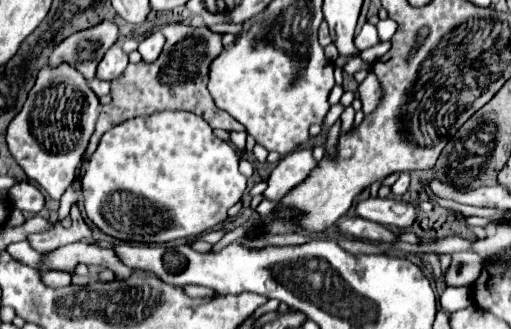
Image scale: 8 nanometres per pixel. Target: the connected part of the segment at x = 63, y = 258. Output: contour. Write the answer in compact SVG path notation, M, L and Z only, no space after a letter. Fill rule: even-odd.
M80 240L74 244L68 244L64 248L56 248L54 252L44 254L38 270L46 272L46 270L62 270L62 272L74 272L74 268L78 264L86 264L86 266L104 266L116 272L116 278L124 278L130 276L130 268L124 268L124 264L120 264L120 260L116 260L116 256L112 256L110 248L100 248L92 242Z

